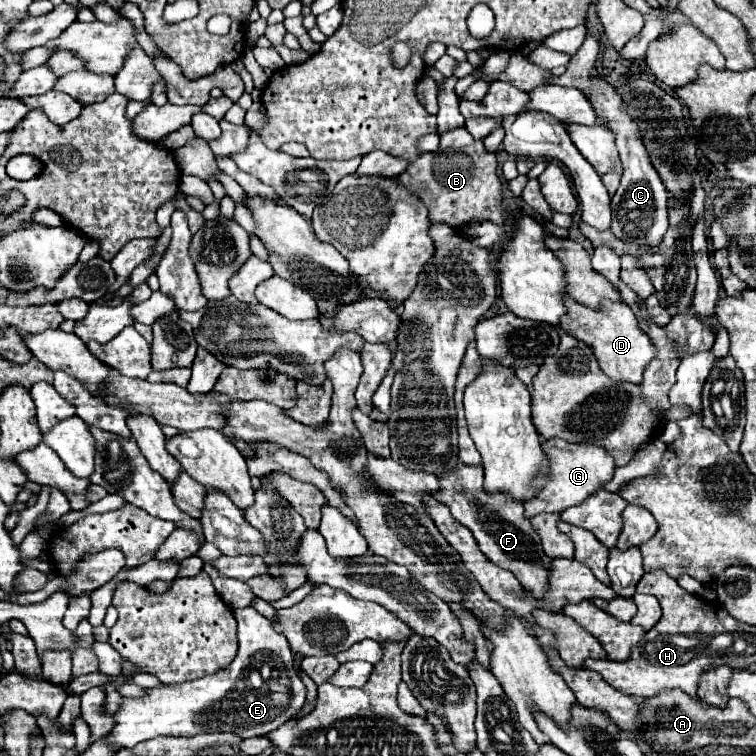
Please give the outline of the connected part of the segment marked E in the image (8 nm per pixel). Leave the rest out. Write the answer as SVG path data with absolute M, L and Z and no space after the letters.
M252 607L234 609L232 613L234 613L234 619L238 621L238 645L240 645L234 661L226 669L220 669L214 675L206 675L202 679L194 679L178 685L156 685L152 689L146 689L144 697L120 699L120 707L112 715L114 727L106 735L106 741L114 745L114 751L130 749L158 735L194 737L198 733L236 733L242 739L256 737L256 735L264 735L278 729L282 723L286 723L294 713L302 709L302 705L306 703L306 687L302 685L302 679L292 667L292 653L286 637L276 633L270 621Z

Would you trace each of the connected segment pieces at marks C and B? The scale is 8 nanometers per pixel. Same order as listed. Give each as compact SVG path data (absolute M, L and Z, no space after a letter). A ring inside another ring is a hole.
M588 35L584 45L570 59L566 73L558 75L552 83L580 89L588 97L588 101L592 101L592 107L596 109L596 117L608 123L610 131L616 135L616 147L622 159L624 175L616 195L612 197L612 233L622 241L638 239L642 245L660 245L668 229L668 209L666 209L668 193L662 185L662 179L658 177L658 171L654 169L654 165L650 165L650 155L646 153L646 147L638 133L638 125L634 125L634 119L626 113L622 105L622 97L612 85L608 85L604 79L594 75L594 59L598 51L600 51L598 41Z
M464 127L442 133L440 149L434 153L422 153L420 159L410 163L396 179L402 187L412 189L426 205L432 223L460 227L468 221L492 221L496 225L504 225L496 155L486 151L482 141L476 141Z

